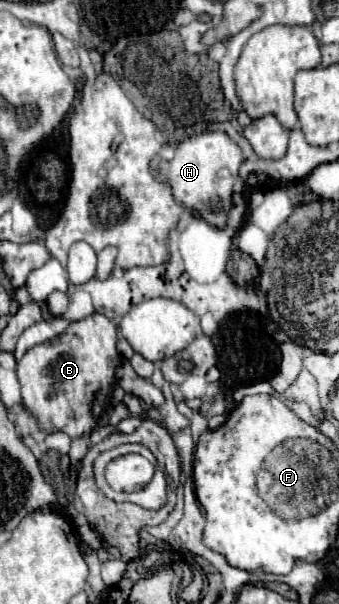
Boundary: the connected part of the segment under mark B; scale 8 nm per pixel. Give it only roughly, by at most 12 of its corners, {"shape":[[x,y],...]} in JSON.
{"shape":[[103,313],[17,363],[43,433],[91,433],[123,357]]}

